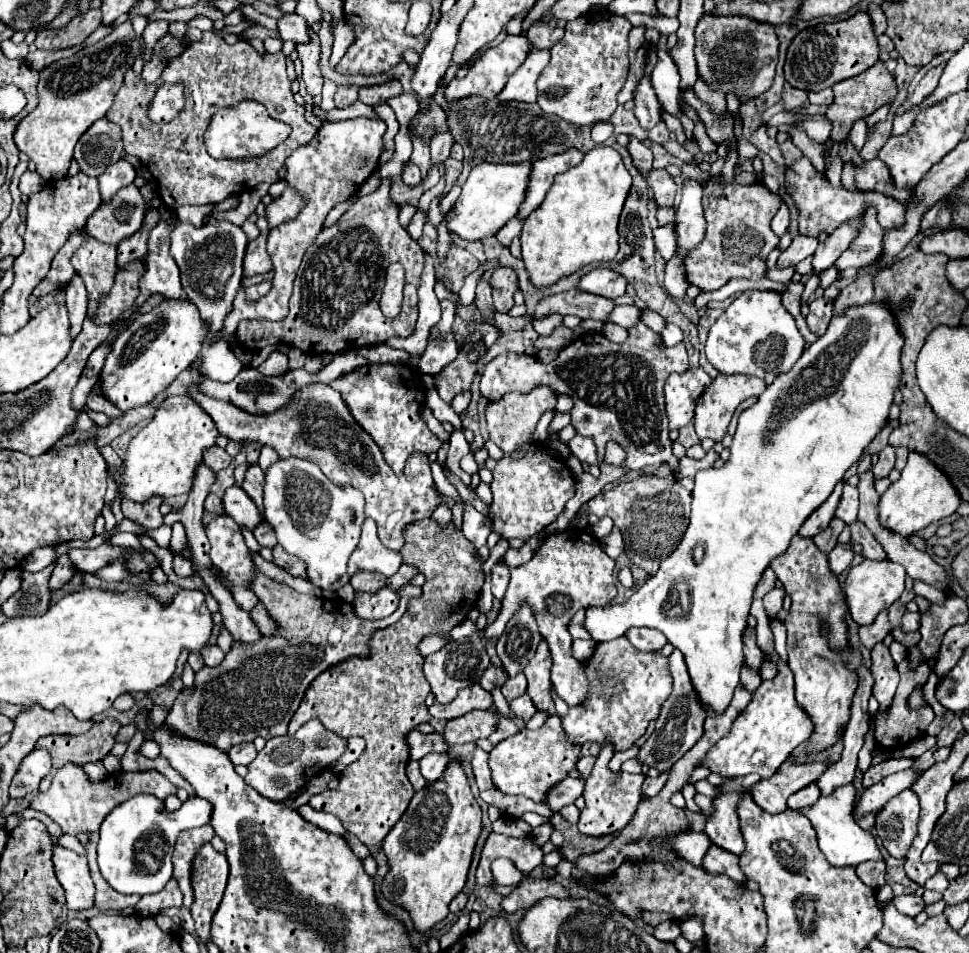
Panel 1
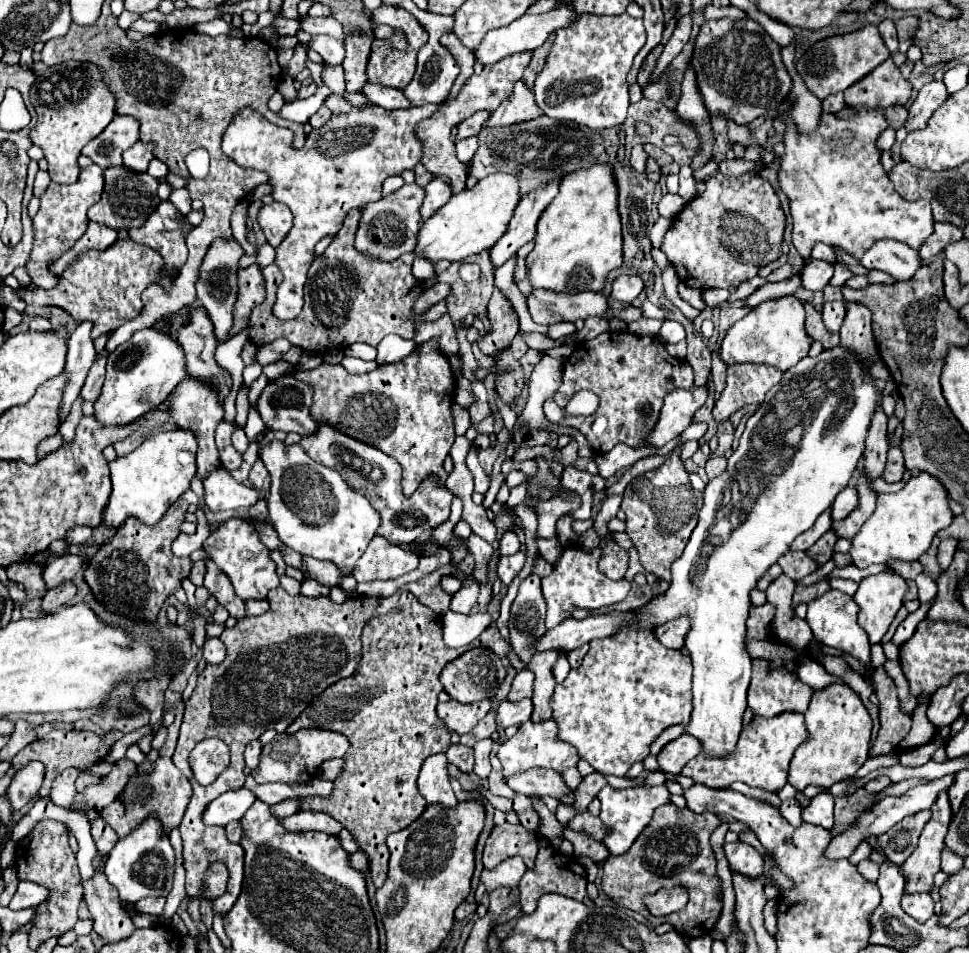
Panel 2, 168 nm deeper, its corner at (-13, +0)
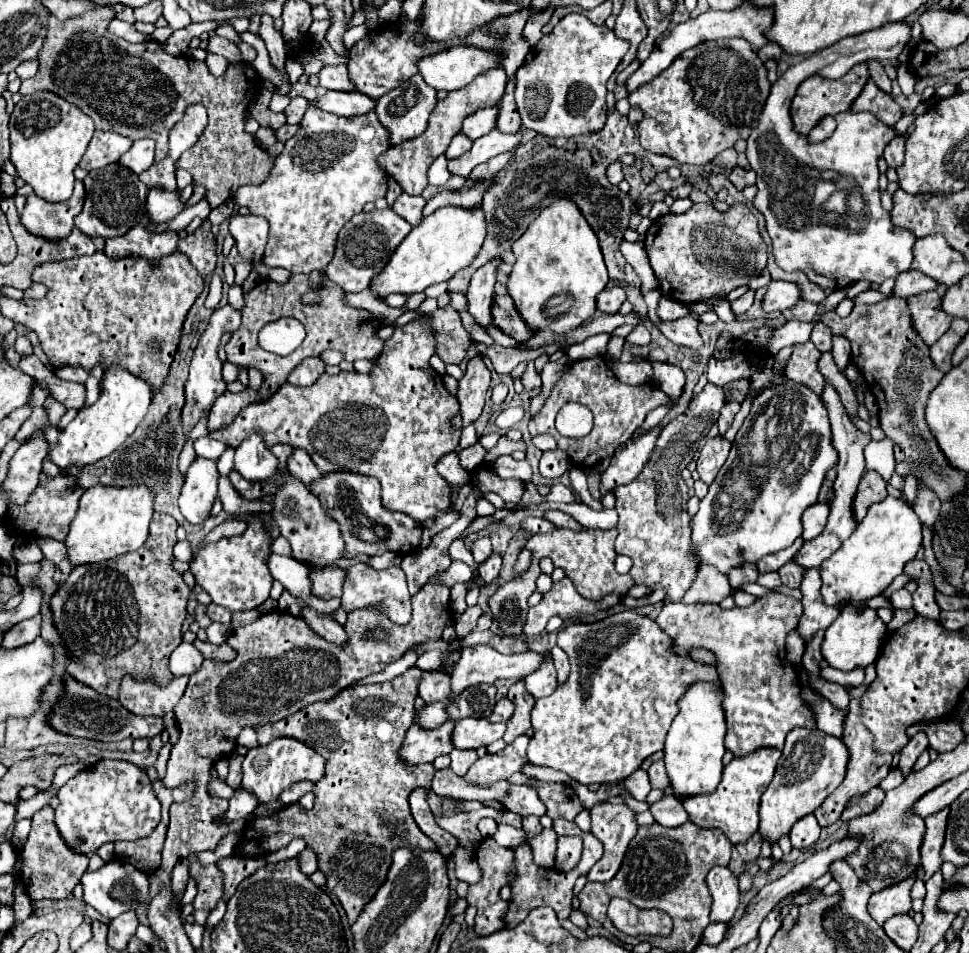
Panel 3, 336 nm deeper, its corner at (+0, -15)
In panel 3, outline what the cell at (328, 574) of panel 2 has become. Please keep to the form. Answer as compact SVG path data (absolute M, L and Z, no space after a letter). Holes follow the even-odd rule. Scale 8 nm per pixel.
M316 568L310 572L314 594L322 600L340 598L342 596L342 584L346 578L346 570L342 568Z

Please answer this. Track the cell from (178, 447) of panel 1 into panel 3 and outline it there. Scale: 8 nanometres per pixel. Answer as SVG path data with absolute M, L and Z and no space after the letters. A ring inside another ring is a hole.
M146 486L134 488L90 488L82 494L78 512L70 522L68 536L64 540L68 548L68 560L72 566L104 562L126 552L138 550L148 536L148 524L152 520L152 492Z

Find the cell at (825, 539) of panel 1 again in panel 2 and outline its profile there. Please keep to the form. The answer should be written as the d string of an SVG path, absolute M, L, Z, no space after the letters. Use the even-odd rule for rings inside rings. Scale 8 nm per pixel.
M833 531L833 533L825 533L809 551L807 551L807 555L809 557L815 557L815 561L819 563L819 565L825 565L831 557L833 557L833 547L835 547L835 543L837 543L837 533Z

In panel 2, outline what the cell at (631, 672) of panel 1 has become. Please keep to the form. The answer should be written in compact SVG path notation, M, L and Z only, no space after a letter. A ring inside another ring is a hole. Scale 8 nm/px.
M627 627L619 633L591 641L591 647L605 647L589 661L585 655L581 667L571 669L567 679L555 687L553 693L553 719L559 725L559 739L577 747L579 757L585 759L595 771L605 775L625 775L635 761L643 761L649 755L649 745L669 725L687 725L691 719L691 657L681 651L671 651L655 641L653 631Z

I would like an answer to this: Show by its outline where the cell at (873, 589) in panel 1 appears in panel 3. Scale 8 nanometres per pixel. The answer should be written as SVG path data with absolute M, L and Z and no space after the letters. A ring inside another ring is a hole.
M846 606L842 608L834 624L830 624L830 628L826 630L826 636L822 642L822 656L828 662L828 666L842 670L842 672L866 668L868 664L876 660L884 636L886 636L886 624L876 616L876 610L864 608L862 612L858 612L856 608Z

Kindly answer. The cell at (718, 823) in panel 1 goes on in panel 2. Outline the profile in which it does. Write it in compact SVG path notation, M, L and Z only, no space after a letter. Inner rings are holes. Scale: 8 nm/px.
M743 841L725 843L725 855L731 871L737 871L749 877L759 877L759 873L763 873L763 857L749 843L743 843Z

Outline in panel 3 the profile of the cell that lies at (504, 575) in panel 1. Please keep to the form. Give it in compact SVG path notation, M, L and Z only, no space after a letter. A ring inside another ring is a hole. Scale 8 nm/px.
M492 552L488 560L480 562L478 572L480 572L480 576L486 580L486 584L490 584L490 582L492 582L492 580L498 576L500 566L502 566L502 556L500 556L498 552Z

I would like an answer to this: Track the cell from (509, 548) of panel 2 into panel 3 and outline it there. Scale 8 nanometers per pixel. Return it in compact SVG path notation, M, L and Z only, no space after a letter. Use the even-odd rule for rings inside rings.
M482 536L482 538L474 540L472 546L470 546L470 552L472 552L472 556L474 556L476 562L480 562L486 556L490 556L490 550L492 550L492 544L490 544L488 536Z

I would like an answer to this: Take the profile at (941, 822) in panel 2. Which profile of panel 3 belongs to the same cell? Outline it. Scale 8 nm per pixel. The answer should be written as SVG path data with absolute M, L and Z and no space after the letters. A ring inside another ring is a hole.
M910 876L910 880L904 880L902 884L894 884L882 892L872 894L868 900L868 914L880 926L894 914L908 914L912 908L910 888L912 888L914 880L916 880L916 876Z

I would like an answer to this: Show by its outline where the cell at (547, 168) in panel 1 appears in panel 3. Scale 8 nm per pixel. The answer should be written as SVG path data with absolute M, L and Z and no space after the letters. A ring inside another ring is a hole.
M500 258L478 268L474 272L472 282L468 286L468 292L466 292L468 312L482 330L488 330L488 326L490 326L490 300L492 300L492 294L494 294L498 262L500 262Z

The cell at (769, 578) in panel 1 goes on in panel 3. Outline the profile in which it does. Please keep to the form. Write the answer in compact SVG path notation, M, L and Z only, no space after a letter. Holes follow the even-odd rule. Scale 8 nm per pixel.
M748 562L736 566L728 572L728 580L734 588L740 584L746 584L746 582L754 582L756 578L758 578L758 570L754 568L754 564L748 564Z

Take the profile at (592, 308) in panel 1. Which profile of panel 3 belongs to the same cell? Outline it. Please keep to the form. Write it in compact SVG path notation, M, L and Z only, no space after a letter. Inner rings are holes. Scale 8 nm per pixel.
M494 294L494 298L492 298L492 324L518 342L534 336L530 332L530 328L526 328L526 324L522 324L522 318L518 316L518 312L514 312L514 302L510 300L508 294L502 294L502 296Z

